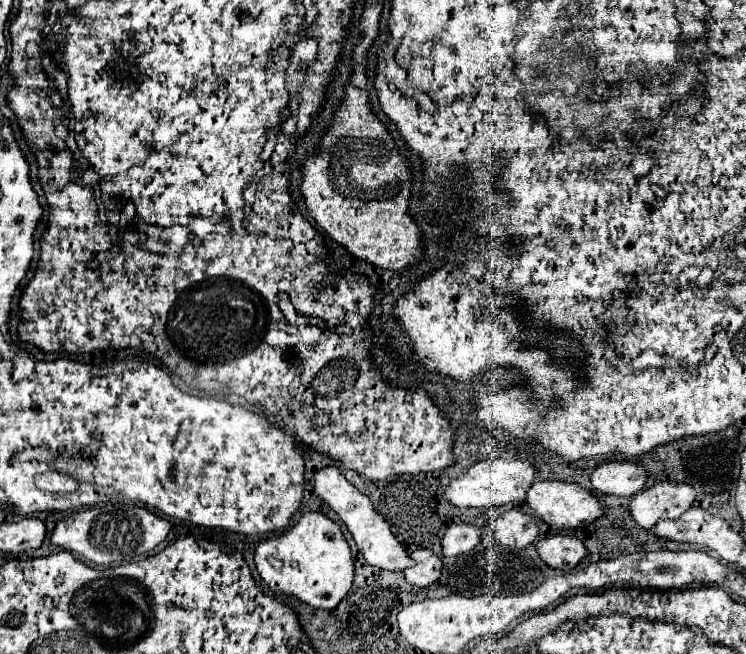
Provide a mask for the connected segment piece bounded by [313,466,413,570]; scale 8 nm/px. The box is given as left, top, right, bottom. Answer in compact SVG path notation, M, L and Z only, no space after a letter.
M329 466L329 468L321 468L315 472L313 476L315 482L315 494L331 508L337 512L337 516L343 520L343 524L349 528L349 534L353 536L353 540L357 542L359 554L377 568L385 568L385 570L405 570L407 566L411 566L411 558L407 556L407 552L401 548L401 544L397 542L397 538L393 536L393 532L389 530L389 524L375 512L371 500L361 494L351 482L345 480L345 476L339 472L339 468Z

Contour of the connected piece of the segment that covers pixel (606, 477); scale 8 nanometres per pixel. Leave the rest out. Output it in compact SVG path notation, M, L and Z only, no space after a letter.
M635 460L627 462L605 462L599 464L591 474L593 490L619 498L631 498L641 492L647 480L647 472Z

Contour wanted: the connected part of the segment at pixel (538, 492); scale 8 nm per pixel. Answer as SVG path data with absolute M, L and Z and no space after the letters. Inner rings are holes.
M557 480L535 482L529 488L525 502L543 522L555 528L579 528L593 522L595 518L603 514L603 506L599 504L599 500L591 492L581 488L579 484L571 484L571 482L557 482Z

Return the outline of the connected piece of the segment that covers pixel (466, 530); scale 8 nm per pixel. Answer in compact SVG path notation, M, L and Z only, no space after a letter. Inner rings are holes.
M457 524L457 526L451 526L447 530L447 534L443 536L441 540L441 548L443 548L443 554L445 556L457 556L457 554L463 554L463 552L469 552L475 548L475 544L481 540L481 530L471 526L471 524Z

